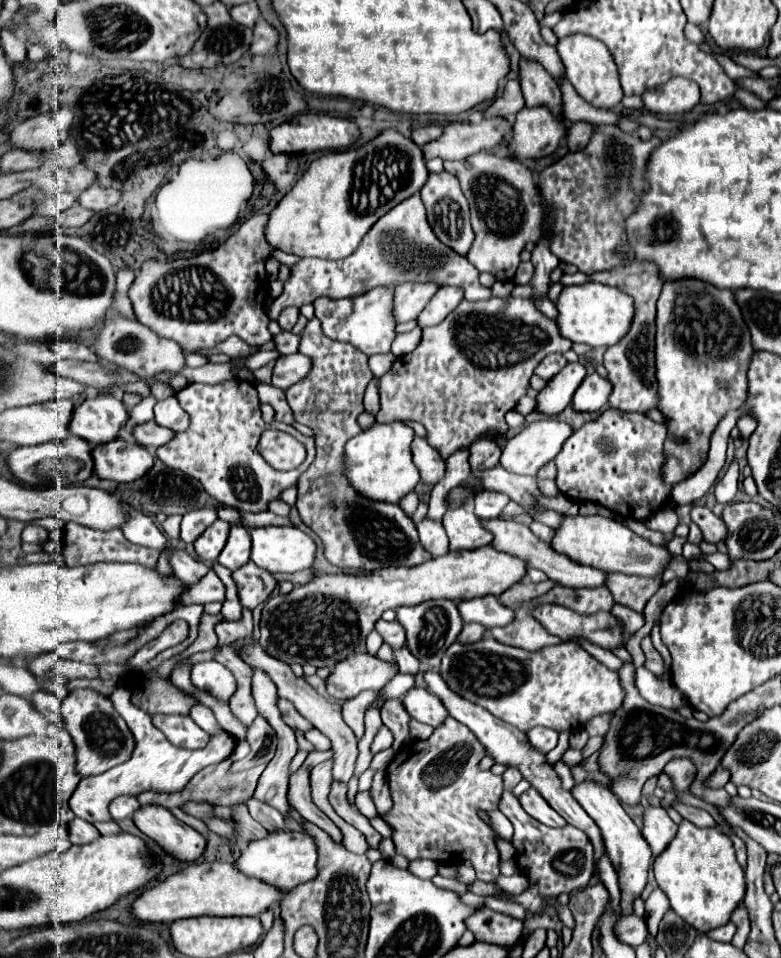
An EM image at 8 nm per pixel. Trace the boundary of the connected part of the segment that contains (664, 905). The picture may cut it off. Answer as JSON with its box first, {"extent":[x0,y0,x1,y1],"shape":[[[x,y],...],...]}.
{"extent":[645,888,669,938],"shape":[[[660,888],[654,889],[645,901],[645,919],[652,938],[657,935],[659,922],[669,908],[669,900]]]}

